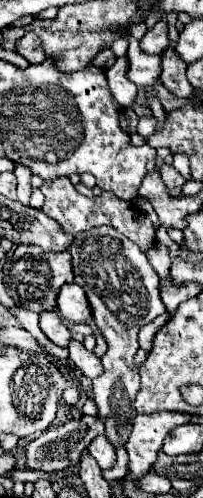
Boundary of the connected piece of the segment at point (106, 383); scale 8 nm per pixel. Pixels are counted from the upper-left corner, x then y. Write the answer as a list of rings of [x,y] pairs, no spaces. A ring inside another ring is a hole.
[[[100,226],[78,234],[70,246],[70,254],[74,282],[86,290],[94,322],[108,342],[108,352],[102,356],[104,374],[92,380],[92,398],[98,408],[98,418],[106,426],[104,436],[114,448],[124,448],[132,432],[132,422],[138,414],[134,408],[134,398],[140,390],[140,374],[132,362],[136,350],[140,348],[138,330],[166,312],[160,298],[158,274],[142,250],[110,226]]]

